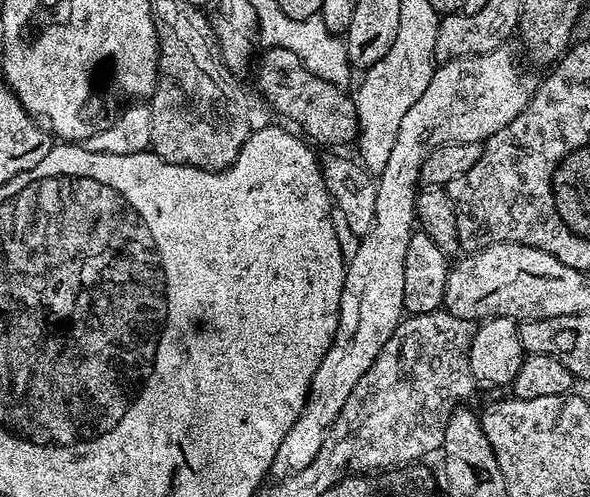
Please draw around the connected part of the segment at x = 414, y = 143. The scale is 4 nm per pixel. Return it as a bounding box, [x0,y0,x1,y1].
[269,47,531,479]

